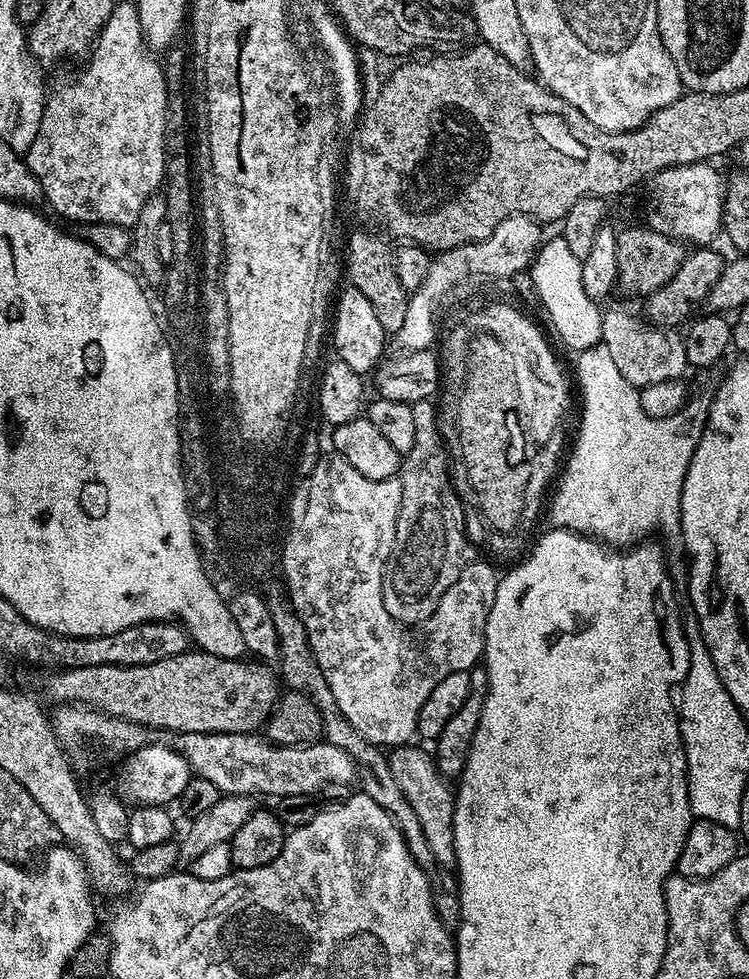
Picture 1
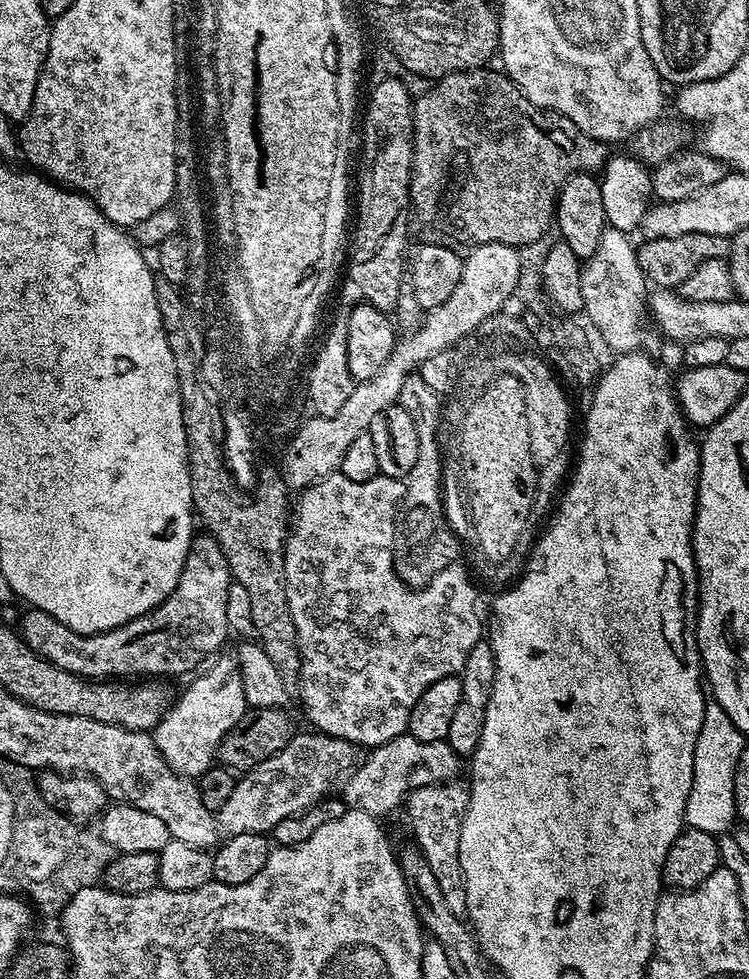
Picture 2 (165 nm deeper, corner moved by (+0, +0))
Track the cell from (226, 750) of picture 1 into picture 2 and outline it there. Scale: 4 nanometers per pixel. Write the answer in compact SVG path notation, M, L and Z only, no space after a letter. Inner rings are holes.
M407 734L373 747L367 754L369 756L364 761L361 759L343 781L342 799L349 809L357 808L377 818L384 818L399 804L401 807L409 792L422 786L455 781L462 764L462 757L448 745L447 740L418 742L418 738Z

